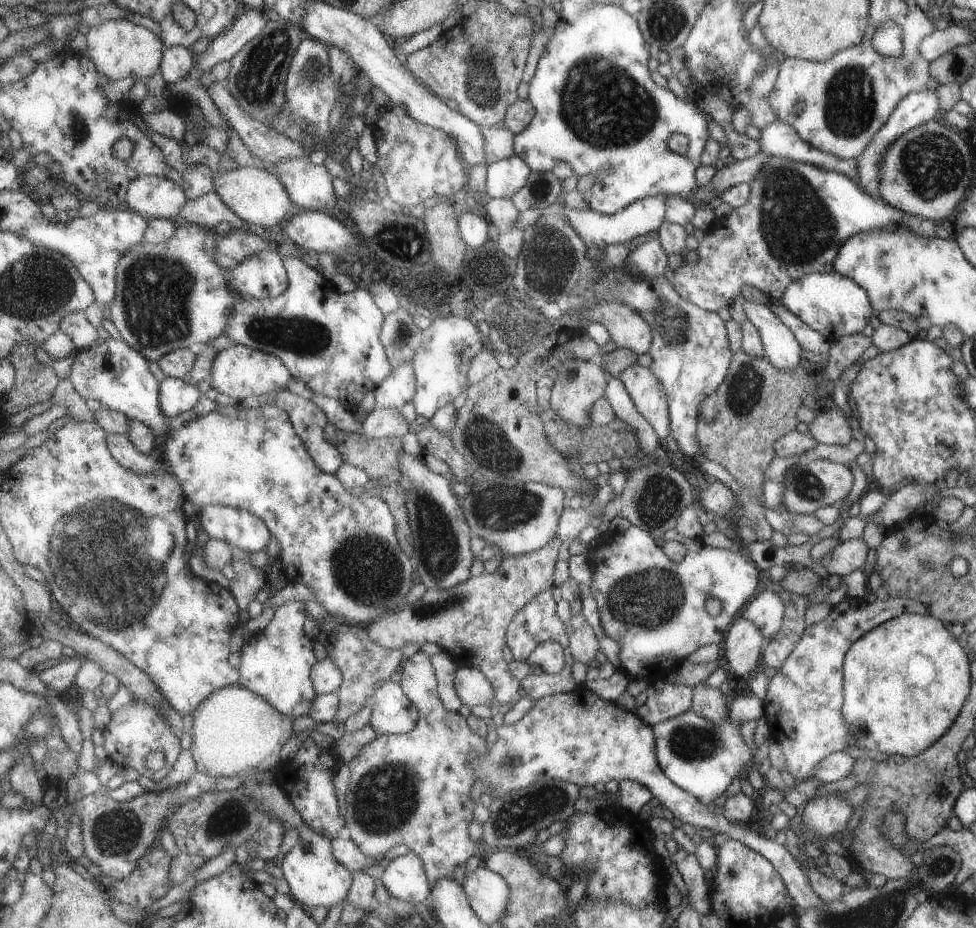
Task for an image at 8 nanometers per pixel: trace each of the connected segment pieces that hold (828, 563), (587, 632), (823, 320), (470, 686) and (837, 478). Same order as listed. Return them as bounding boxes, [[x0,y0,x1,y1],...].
[[822,537,868,578],[564,612,600,666],[781,270,872,342],[455,665,495,707],[781,459,853,515]]

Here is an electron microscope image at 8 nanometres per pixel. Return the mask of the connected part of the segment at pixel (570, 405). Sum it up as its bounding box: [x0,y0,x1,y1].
[550,355,608,429]

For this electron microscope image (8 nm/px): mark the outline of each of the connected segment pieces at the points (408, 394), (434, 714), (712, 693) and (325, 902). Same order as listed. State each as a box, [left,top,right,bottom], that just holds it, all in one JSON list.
[[374,362,416,410],[342,651,487,888],[691,683,729,723],[280,824,353,909]]

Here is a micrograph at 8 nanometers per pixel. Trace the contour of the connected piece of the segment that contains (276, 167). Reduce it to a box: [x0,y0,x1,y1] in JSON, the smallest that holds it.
[269,157,335,213]

